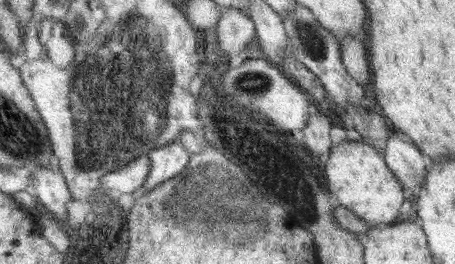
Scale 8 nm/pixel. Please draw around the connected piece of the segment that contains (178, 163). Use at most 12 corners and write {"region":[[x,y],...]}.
{"region":[[181,138],[153,150],[153,170],[137,196],[177,178],[193,160]]}

